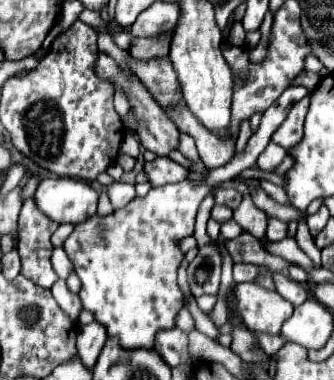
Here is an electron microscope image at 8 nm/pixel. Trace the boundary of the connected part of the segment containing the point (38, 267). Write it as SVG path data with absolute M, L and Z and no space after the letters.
M33 197L25 199L19 215L17 245L17 251L21 255L21 275L47 289L51 289L51 285L57 281L57 273L51 265L51 235L57 227L59 223L51 221L37 209Z

